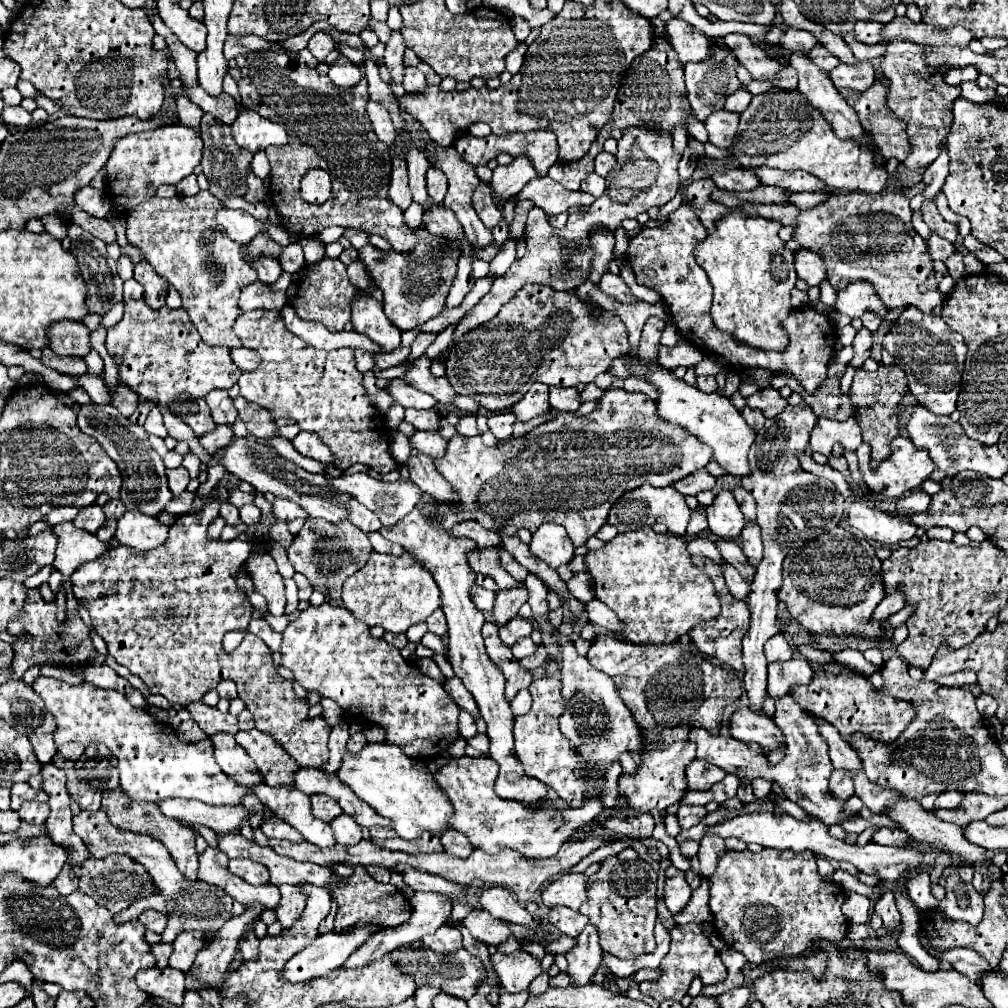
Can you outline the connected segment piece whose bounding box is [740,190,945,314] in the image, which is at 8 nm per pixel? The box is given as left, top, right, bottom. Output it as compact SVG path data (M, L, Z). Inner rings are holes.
M894 190L878 196L864 192L832 194L828 202L810 210L800 210L792 204L742 204L740 208L744 212L772 218L780 224L796 226L794 240L824 258L830 284L836 290L842 290L850 282L866 280L888 308L918 306L929 314L943 303L945 297L938 290L919 293L920 284L924 284L932 274L932 258L926 250L926 242L910 224L912 210L908 202L910 200L902 192Z

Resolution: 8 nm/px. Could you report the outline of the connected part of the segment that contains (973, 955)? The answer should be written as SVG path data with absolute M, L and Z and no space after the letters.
M954 948L954 950L948 950L948 952L938 952L936 958L948 960L954 966L954 970L962 972L972 982L980 982L980 976L984 972L992 970L992 966L984 960L984 956L980 956L978 952L972 952L968 948Z

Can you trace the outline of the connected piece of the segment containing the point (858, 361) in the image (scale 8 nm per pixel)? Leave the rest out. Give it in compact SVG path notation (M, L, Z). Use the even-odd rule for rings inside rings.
M862 328L854 342L852 342L852 348L854 348L854 358L850 360L850 366L854 368L862 368L862 364L866 362L866 358L870 358L870 346L872 346L872 332L868 332L866 328Z

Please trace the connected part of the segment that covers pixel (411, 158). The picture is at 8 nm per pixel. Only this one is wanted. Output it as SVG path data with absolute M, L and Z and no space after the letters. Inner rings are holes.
M414 144L408 146L406 152L406 162L408 162L408 176L410 176L410 190L414 196L414 202L426 206L428 202L428 192L426 192L426 170L430 166L426 154L418 150Z

